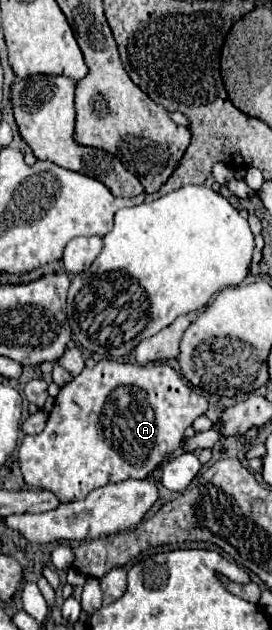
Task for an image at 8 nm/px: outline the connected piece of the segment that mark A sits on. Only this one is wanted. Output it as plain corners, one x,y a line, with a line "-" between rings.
101,360
95,368
83,368
69,384
65,384
49,414
41,434
25,438
19,448
19,464
29,486
51,490
59,502
83,500
91,490
129,478
147,478
161,460
173,454
183,440
183,432
193,420
207,412
205,396
197,394
171,366
167,364
123,364

